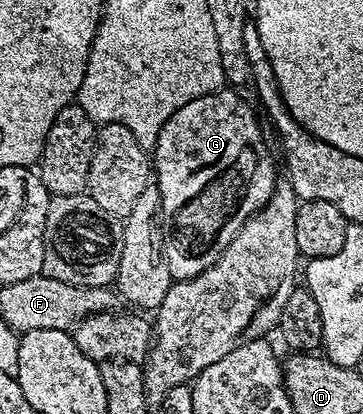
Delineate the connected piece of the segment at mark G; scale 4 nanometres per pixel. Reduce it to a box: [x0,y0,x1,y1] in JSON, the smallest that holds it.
[152,86,280,280]

